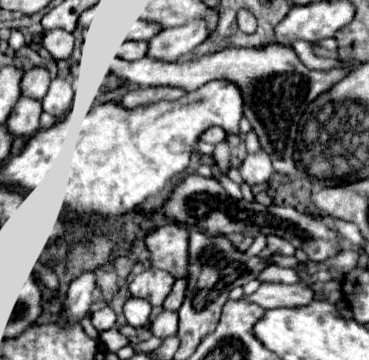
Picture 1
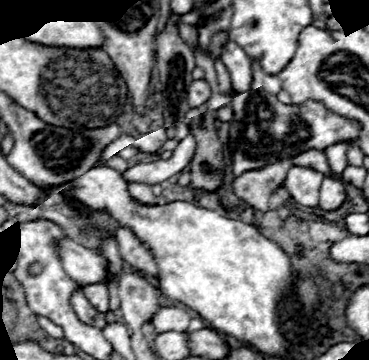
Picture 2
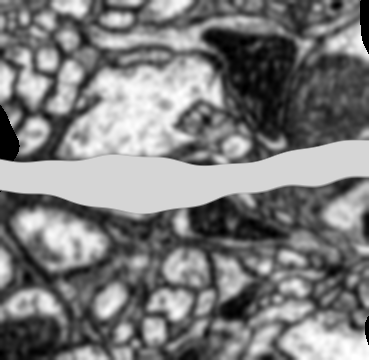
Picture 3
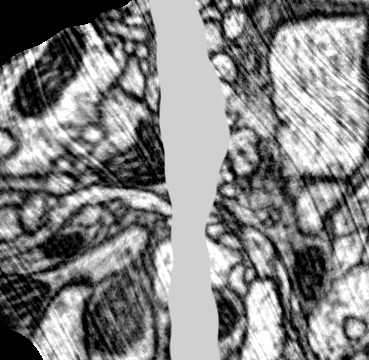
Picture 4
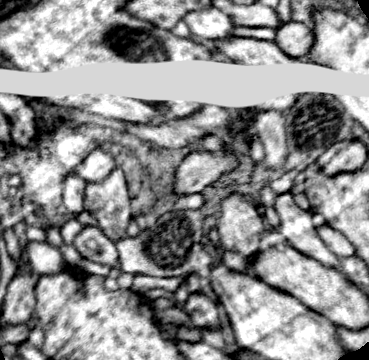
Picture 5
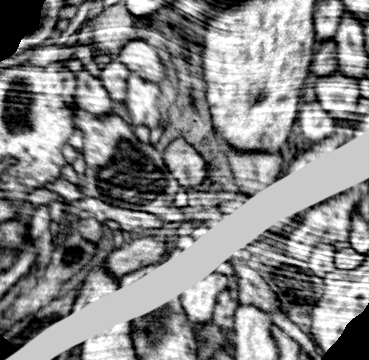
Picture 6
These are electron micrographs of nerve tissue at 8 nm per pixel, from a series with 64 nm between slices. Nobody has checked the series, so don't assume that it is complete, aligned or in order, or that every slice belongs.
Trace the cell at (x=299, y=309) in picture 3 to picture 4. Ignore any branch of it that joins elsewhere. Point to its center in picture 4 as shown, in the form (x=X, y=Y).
(x=31, y=212)

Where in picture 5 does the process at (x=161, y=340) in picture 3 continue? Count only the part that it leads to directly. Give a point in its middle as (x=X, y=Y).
(x=96, y=166)

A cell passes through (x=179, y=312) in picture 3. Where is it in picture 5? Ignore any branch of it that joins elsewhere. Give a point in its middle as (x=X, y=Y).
(x=111, y=206)

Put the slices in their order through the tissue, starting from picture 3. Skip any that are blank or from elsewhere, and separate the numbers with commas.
3, 1, 2, 4, 6, 5

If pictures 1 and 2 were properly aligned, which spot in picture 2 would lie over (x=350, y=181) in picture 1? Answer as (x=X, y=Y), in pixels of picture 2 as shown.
(x=109, y=57)

